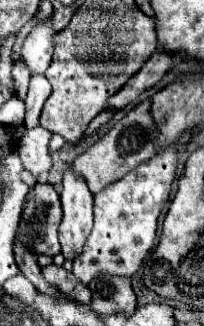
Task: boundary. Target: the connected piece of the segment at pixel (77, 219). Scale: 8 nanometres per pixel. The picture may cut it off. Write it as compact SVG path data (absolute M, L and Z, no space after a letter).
M71 170L65 172L63 178L63 220L59 226L61 252L67 260L75 260L87 242L87 236L93 228L93 196L79 178Z

